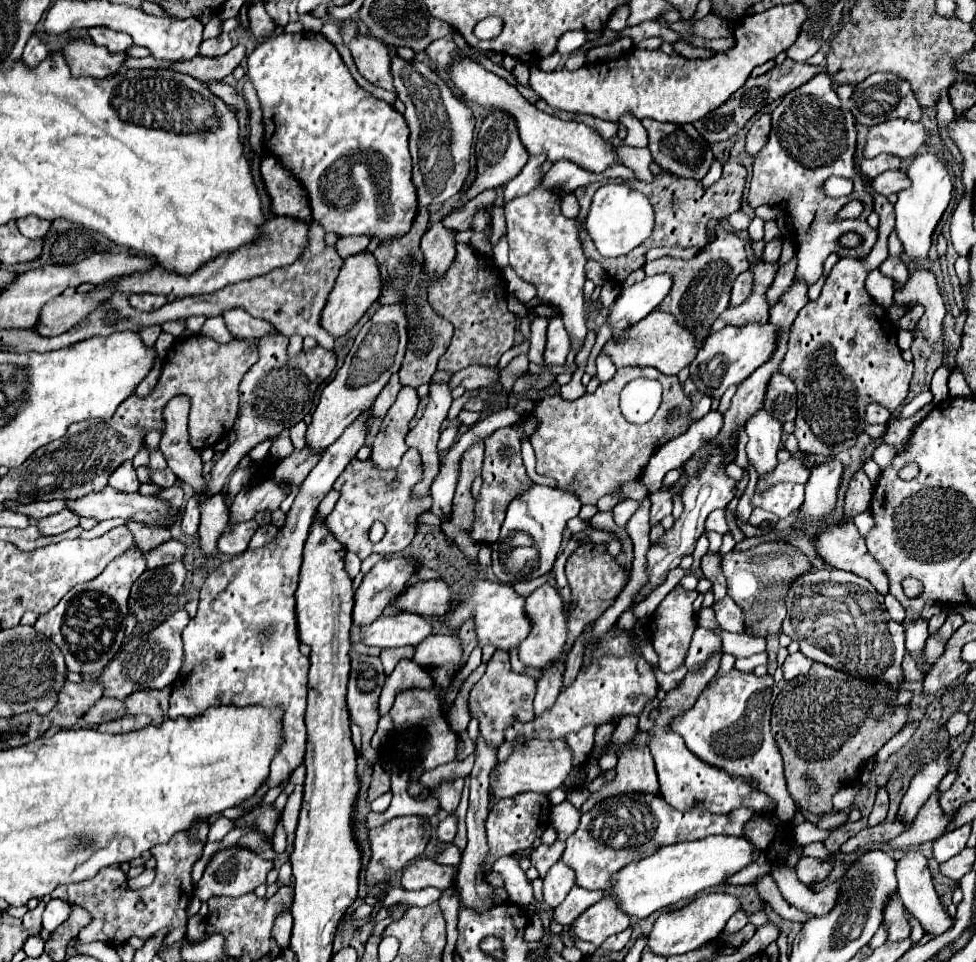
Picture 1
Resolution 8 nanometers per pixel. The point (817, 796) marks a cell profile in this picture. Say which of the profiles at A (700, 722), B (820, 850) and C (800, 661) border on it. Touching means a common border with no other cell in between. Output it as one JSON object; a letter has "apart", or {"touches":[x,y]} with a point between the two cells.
{"A":{"touches":[779,749]},"B":"apart","C":{"touches":[801,674]}}

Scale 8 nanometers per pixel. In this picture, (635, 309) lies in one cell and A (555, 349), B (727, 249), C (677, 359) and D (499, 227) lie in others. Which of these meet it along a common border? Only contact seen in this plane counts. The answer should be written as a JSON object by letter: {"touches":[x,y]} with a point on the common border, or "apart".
{"A":"apart","B":{"touches":[670,287]},"C":{"touches":[638,321]},"D":"apart"}

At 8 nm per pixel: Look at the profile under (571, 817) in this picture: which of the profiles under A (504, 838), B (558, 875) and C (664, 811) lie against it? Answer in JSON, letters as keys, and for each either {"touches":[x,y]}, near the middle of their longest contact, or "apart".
{"A":{"touches":[550,815]},"B":"apart","C":{"touches":[576,829]}}

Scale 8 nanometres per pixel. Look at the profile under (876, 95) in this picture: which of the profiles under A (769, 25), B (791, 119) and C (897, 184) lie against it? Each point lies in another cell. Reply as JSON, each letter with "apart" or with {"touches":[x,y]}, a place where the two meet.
{"A":"apart","B":{"touches":[851,113]},"C":"apart"}

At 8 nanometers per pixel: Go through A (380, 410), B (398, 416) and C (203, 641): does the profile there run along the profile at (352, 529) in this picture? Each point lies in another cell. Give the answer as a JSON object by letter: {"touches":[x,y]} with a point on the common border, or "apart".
{"A":"apart","B":{"touches":[391,468]},"C":{"touches":[342,471]}}

